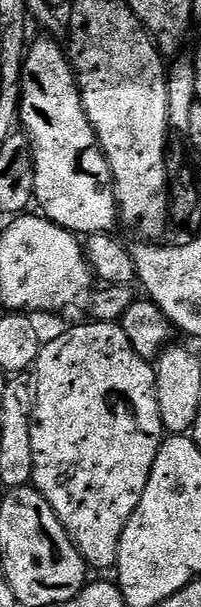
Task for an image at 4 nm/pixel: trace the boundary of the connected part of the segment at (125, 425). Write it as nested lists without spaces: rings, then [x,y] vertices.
[[[88,320],[85,326],[72,326],[65,334],[43,343],[40,355],[34,367],[34,409],[32,427],[30,428],[30,448],[34,448],[34,472],[31,485],[54,508],[58,520],[66,528],[70,540],[84,557],[85,563],[96,570],[111,571],[116,565],[118,548],[122,540],[122,532],[134,516],[134,508],[138,508],[138,500],[142,500],[142,492],[146,492],[146,480],[150,480],[150,468],[154,468],[154,460],[158,456],[158,448],[164,442],[166,431],[162,424],[162,416],[158,412],[158,396],[156,395],[156,371],[153,363],[147,358],[138,356],[126,340],[126,332],[115,322],[98,322]]]

